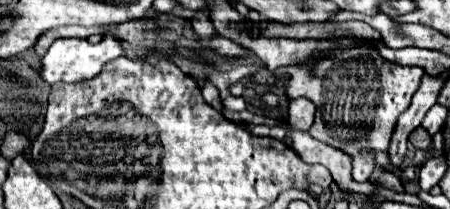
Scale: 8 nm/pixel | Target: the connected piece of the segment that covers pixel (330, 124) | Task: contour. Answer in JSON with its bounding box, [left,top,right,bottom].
[285,40,423,182]

